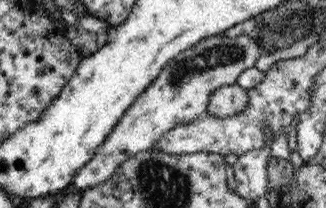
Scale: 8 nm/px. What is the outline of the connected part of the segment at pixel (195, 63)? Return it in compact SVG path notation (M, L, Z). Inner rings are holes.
M211 36L202 39L193 48L183 51L175 57L153 83L137 97L126 109L110 135L98 147L95 155L73 176L72 188L82 191L106 182L115 170L136 153L150 150L163 133L171 131L181 124L198 119L207 111L210 97L221 87L237 84L237 78L245 69L256 65L263 47L256 37Z

